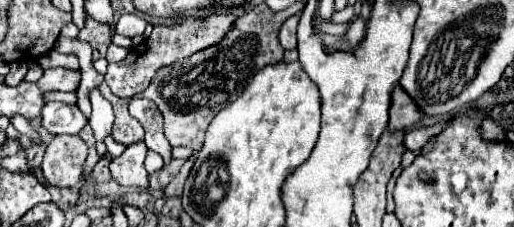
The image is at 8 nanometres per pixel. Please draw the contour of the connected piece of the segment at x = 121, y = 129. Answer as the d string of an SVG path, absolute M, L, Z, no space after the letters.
M100 83L98 89L100 89L102 95L112 103L114 113L116 113L116 121L114 121L114 129L112 129L114 141L124 143L124 145L132 145L132 143L144 141L144 129L142 129L140 123L138 123L134 117L130 117L130 113L128 113L128 101L130 101L130 99L120 99L120 97L116 97L106 83Z

